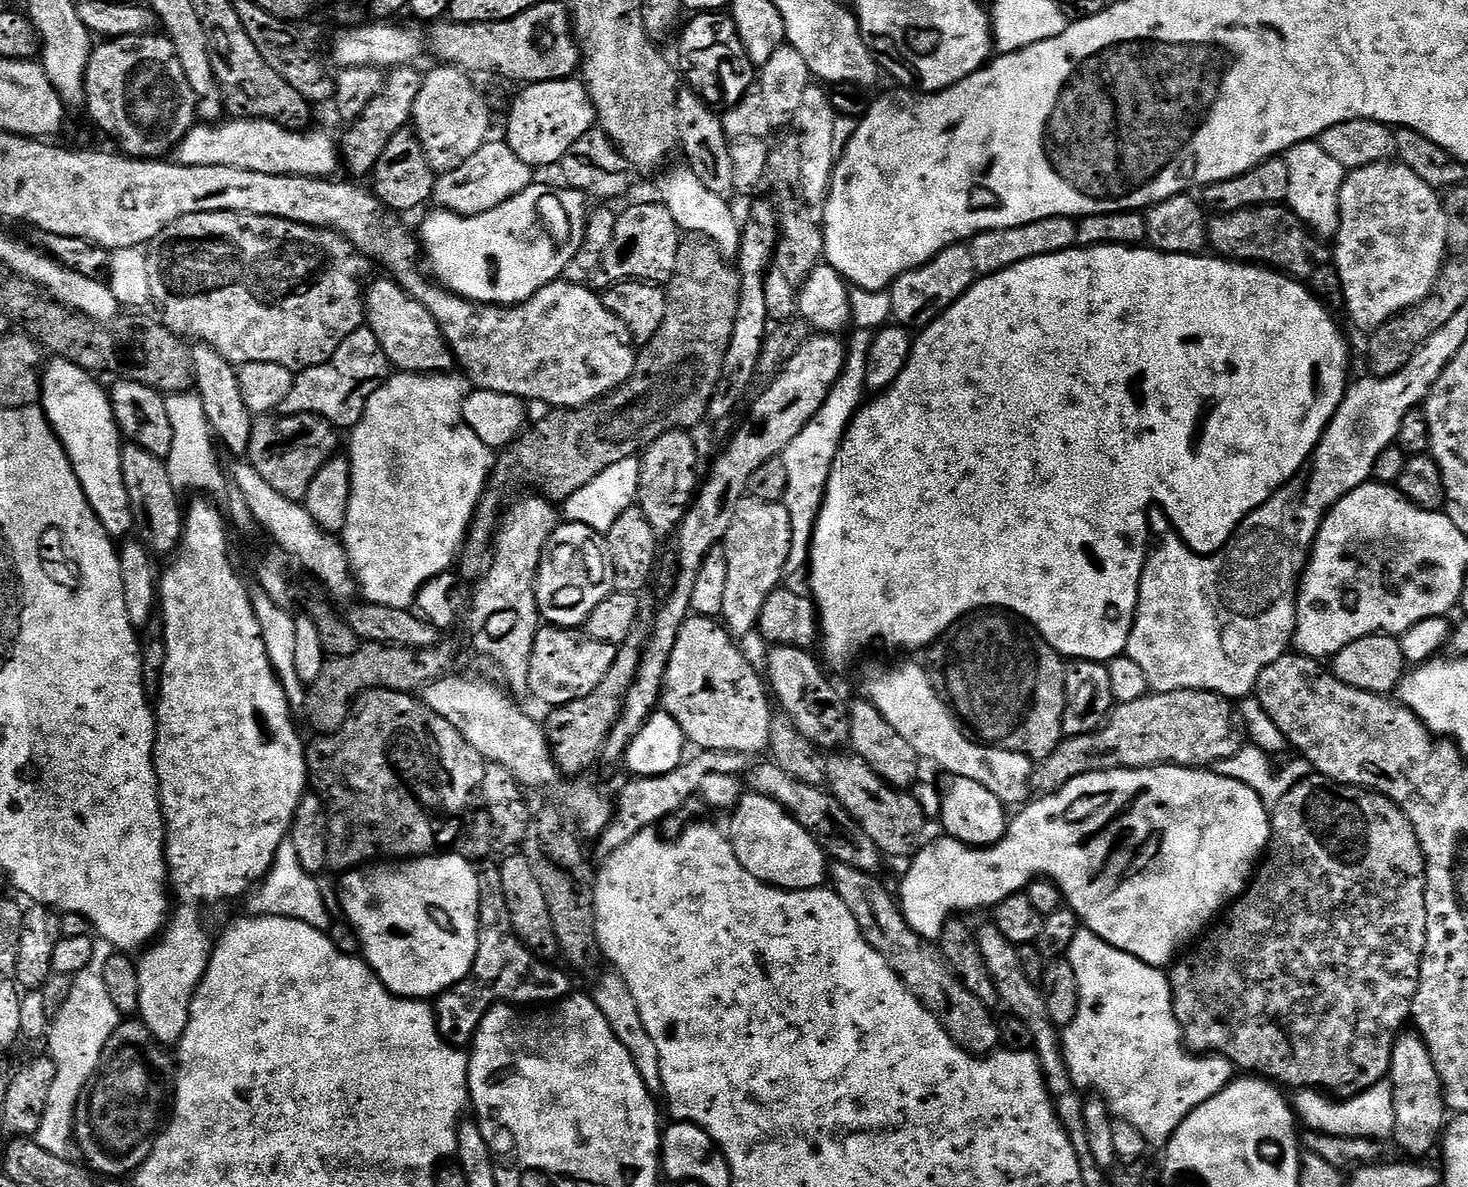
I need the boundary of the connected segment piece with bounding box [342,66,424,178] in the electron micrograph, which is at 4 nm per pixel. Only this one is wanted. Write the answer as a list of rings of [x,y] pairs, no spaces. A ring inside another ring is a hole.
[[[395,67],[391,69],[384,77],[384,85],[381,92],[376,97],[372,98],[366,110],[363,110],[359,119],[352,121],[347,125],[344,140],[342,136],[342,164],[346,169],[347,175],[352,178],[367,177],[373,170],[376,169],[378,158],[382,154],[382,150],[386,150],[386,145],[390,142],[390,138],[394,138],[394,134],[398,134],[404,128],[409,127],[412,123],[412,111],[414,110],[414,98],[418,98],[418,90],[422,90],[422,82],[424,76],[419,72],[419,67]]]

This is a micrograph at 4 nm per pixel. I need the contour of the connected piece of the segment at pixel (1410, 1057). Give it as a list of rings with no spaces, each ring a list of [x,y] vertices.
[[[1408,1031],[1396,1037],[1386,1077],[1394,1090],[1394,1130],[1391,1139],[1396,1140],[1397,1146],[1408,1155],[1404,1155],[1405,1157],[1424,1158],[1420,1156],[1430,1155],[1435,1148],[1437,1151],[1446,1131],[1450,1112],[1444,1102],[1438,1070],[1434,1070],[1434,1060],[1430,1058],[1424,1039],[1415,1031]]]

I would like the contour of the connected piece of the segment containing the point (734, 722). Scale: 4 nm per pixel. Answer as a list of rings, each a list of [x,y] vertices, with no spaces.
[[[695,614],[689,615],[688,621],[684,623],[684,625],[682,626],[682,630],[678,630],[678,642],[674,642],[674,654],[670,654],[670,666],[666,670],[666,678],[664,679],[664,690],[662,693],[662,708],[663,711],[666,711],[670,714],[670,718],[674,718],[674,722],[678,722],[678,726],[682,726],[682,734],[684,735],[685,741],[687,741],[689,745],[697,744],[695,746],[697,749],[704,749],[706,751],[737,751],[738,754],[746,754],[752,756],[753,758],[756,758],[759,757],[759,752],[762,752],[762,754],[768,752],[768,743],[770,742],[770,722],[772,721],[774,704],[773,701],[770,699],[770,692],[769,689],[766,687],[765,677],[761,675],[761,673],[760,676],[758,673],[756,673],[755,666],[752,665],[751,662],[748,661],[747,658],[744,657],[738,649],[736,649],[735,643],[737,644],[737,641],[734,639],[732,633],[724,627],[723,623],[721,623],[719,619],[713,618],[711,616],[698,616]]]

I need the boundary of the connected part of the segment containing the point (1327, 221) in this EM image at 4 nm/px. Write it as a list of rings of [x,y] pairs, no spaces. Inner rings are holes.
[[[1318,142],[1295,144],[1283,153],[1286,170],[1290,174],[1286,206],[1301,220],[1309,232],[1320,238],[1335,237],[1340,225],[1340,187],[1344,184],[1346,170]]]

